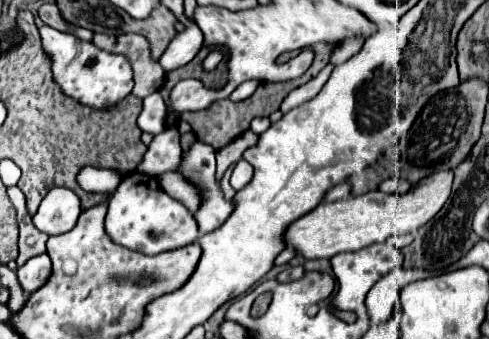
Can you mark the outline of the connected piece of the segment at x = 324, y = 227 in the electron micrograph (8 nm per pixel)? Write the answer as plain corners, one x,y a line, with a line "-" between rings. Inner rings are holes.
440,171
418,181
404,195
388,195
384,191
370,191
364,195
340,199
334,203
320,203
314,211
294,221
284,239
296,253
306,259
330,259
344,251
358,251
362,247
384,243
392,235
408,235
416,233
420,225
426,225
448,201
454,173

